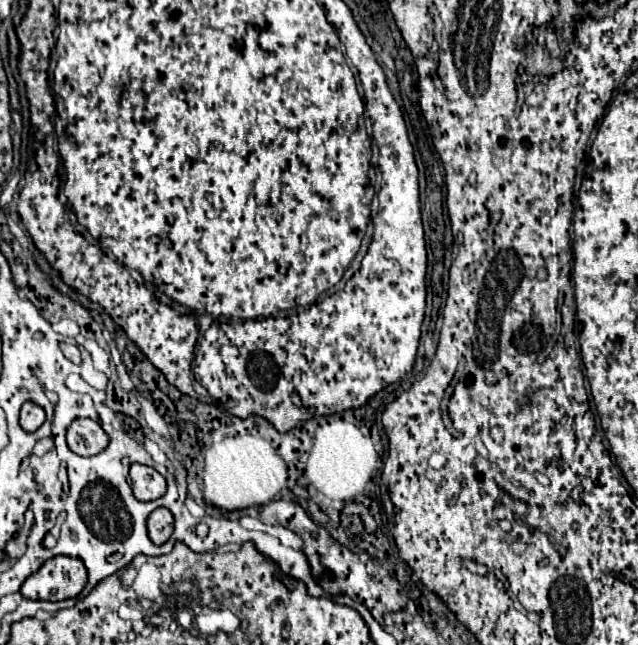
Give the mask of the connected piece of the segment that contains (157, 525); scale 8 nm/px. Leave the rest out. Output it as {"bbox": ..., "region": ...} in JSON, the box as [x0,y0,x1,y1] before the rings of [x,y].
{"bbox":[148,508,174,544],"region":[[[156,508],[148,518],[148,534],[154,544],[164,544],[172,536],[174,516],[168,508]]]}

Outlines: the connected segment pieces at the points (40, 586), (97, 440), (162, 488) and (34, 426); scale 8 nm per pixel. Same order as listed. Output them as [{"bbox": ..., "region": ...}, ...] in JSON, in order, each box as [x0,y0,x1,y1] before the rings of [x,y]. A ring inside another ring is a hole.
[{"bbox":[20,556,86,602],"region":[[[54,556],[22,584],[20,592],[30,600],[58,602],[76,598],[84,590],[86,580],[86,566],[80,558]]]},{"bbox":[68,418,108,456],"region":[[[76,418],[68,428],[68,446],[80,456],[94,456],[108,446],[108,434],[90,418]]]},{"bbox":[130,464,166,502],"region":[[[132,464],[130,468],[130,480],[132,480],[132,492],[138,500],[148,502],[156,500],[166,492],[166,480],[164,476],[154,470],[152,466],[144,464]]]},{"bbox":[20,402,44,432],"region":[[[24,402],[20,410],[20,426],[26,432],[36,432],[44,422],[44,410],[34,402]]]}]

